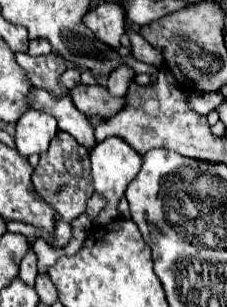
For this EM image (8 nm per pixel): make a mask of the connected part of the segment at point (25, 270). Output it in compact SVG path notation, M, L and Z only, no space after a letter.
M29 251L25 255L25 259L21 261L19 265L19 279L25 283L25 285L35 285L35 277L37 277L37 255L33 251Z

